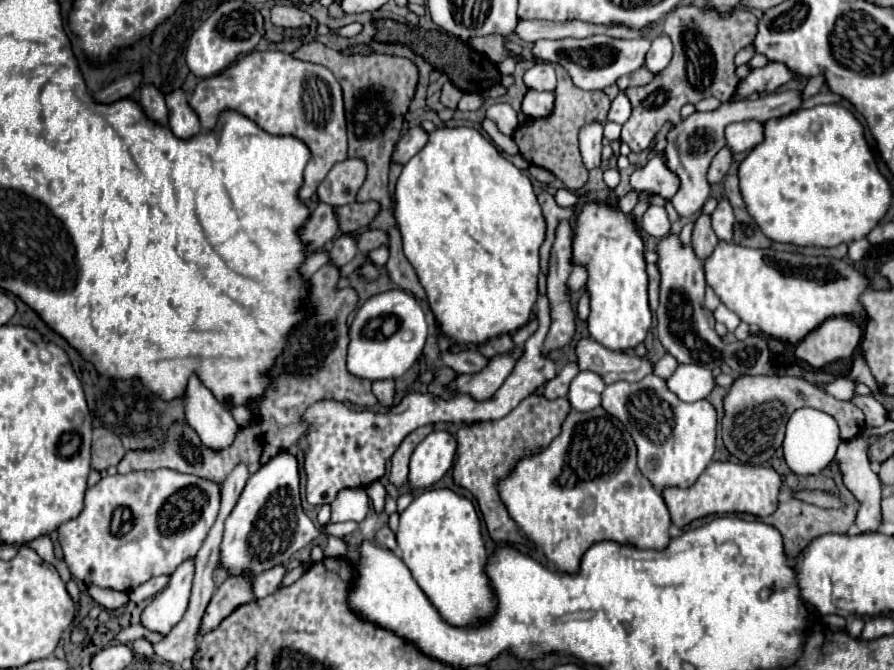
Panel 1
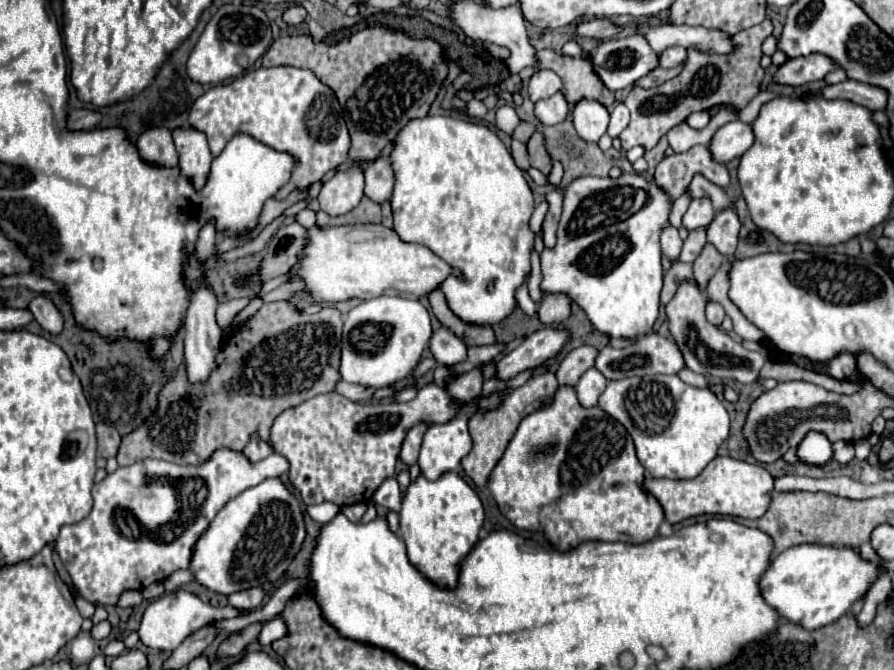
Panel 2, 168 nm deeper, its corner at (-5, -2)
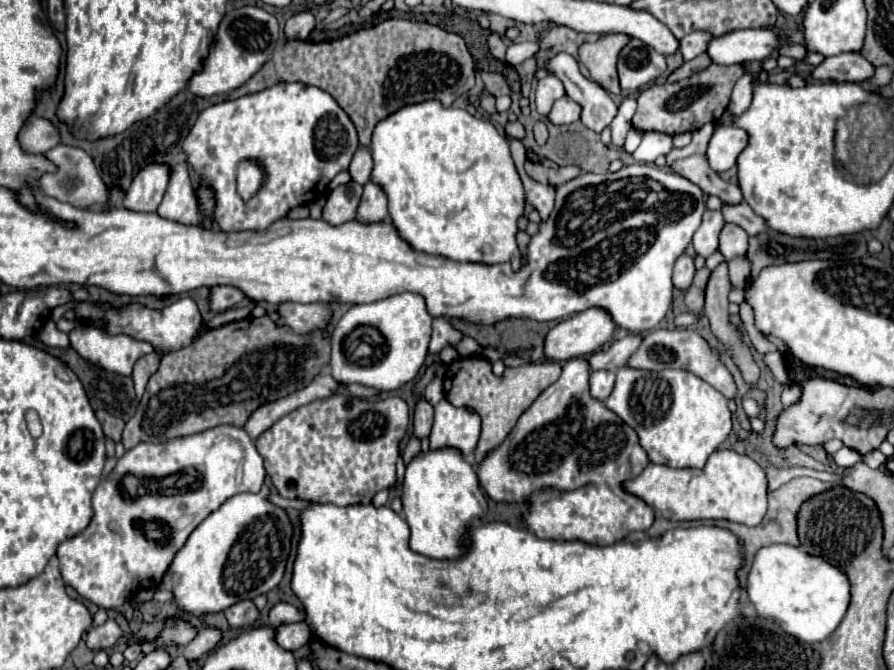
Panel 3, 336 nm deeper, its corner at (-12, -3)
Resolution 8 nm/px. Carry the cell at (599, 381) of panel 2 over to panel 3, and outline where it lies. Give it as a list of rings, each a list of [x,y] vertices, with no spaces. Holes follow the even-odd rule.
[[[592,371],[590,373],[590,393],[598,401],[606,401],[612,393],[616,373],[614,371]]]

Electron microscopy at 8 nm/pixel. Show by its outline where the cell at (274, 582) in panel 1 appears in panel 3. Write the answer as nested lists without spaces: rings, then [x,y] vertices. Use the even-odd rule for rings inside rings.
[[[238,601],[236,605],[228,607],[224,615],[232,627],[248,627],[258,619],[260,611],[254,605],[254,601]]]

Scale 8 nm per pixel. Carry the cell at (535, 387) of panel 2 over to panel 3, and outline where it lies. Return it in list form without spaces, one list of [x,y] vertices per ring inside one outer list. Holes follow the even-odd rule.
[[[466,357],[448,365],[444,375],[446,399],[456,407],[474,409],[482,417],[482,435],[476,447],[476,465],[480,465],[480,461],[484,461],[484,457],[504,441],[524,409],[528,409],[528,405],[532,405],[532,401],[536,401],[536,397],[560,377],[560,373],[562,365],[554,361],[524,365],[516,369],[506,367],[504,377],[496,377],[492,373],[492,365],[482,357]]]

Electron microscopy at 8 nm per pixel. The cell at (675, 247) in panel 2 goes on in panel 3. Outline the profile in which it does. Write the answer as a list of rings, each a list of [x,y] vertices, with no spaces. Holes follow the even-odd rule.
[[[682,253],[674,265],[674,287],[684,291],[692,283],[692,277],[694,277],[694,261],[688,253]]]

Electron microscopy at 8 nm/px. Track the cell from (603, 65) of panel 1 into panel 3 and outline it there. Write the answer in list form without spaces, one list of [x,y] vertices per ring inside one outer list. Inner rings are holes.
[[[630,39],[618,57],[618,77],[622,91],[638,91],[650,81],[658,79],[666,71],[666,57],[660,57],[656,49]]]

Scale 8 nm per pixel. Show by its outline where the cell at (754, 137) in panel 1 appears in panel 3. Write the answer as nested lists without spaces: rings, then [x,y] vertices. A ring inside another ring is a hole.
[[[722,125],[714,131],[708,145],[708,163],[716,173],[728,171],[748,145],[748,133],[734,125]]]

